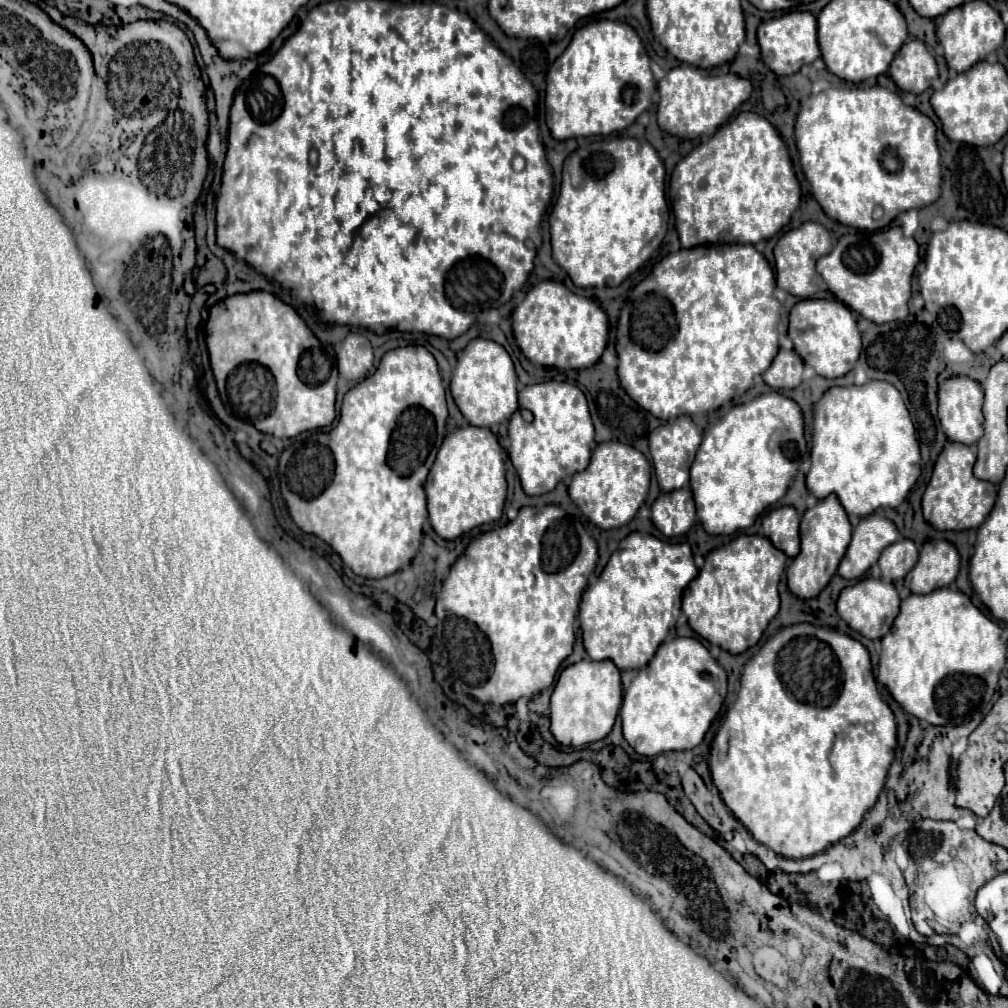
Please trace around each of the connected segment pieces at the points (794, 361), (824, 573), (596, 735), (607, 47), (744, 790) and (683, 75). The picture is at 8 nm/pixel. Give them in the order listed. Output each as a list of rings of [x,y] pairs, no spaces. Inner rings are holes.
[[[779,350],[779,354],[773,358],[771,366],[763,374],[763,380],[771,388],[791,390],[801,384],[803,378],[803,360],[795,350]]]
[[[835,494],[819,500],[815,506],[807,508],[801,518],[801,552],[795,556],[787,570],[789,590],[799,598],[815,598],[837,572],[837,566],[851,542],[851,522],[845,508]]]
[[[583,658],[567,666],[551,694],[551,732],[563,746],[583,746],[589,742],[603,740],[617,718],[623,700],[621,672],[611,660]]]
[[[595,20],[573,34],[565,52],[551,64],[547,72],[547,126],[555,140],[567,140],[577,136],[607,136],[611,132],[631,126],[637,116],[653,104],[655,90],[657,82],[651,72],[651,58],[647,56],[635,28],[615,20]]]
[[[813,624],[787,626],[761,646],[761,650],[745,664],[743,674],[741,674],[741,688],[739,688],[737,700],[727,710],[727,716],[723,722],[725,724],[721,724],[721,728],[713,740],[711,760],[709,760],[713,784],[721,792],[721,798],[727,804],[727,808],[735,814],[735,818],[739,822],[743,822],[743,826],[751,832],[751,836],[757,842],[763,842],[767,848],[775,850],[777,854],[783,854],[785,858],[807,858],[807,856],[819,854],[829,844],[835,844],[841,838],[849,836],[861,824],[863,814],[869,808],[873,808],[873,804],[877,802],[877,796],[885,784],[885,776],[887,776],[887,770],[893,762],[895,746],[897,746],[895,716],[893,716],[889,704],[881,698],[881,692],[879,692],[875,676],[873,676],[871,658],[869,658],[867,648],[859,640],[855,640],[839,630],[819,628]]]
[[[677,66],[667,72],[667,76],[659,82],[659,126],[675,136],[683,138],[697,138],[697,136],[711,136],[715,130],[727,122],[733,110],[743,104],[753,92],[753,86],[747,78],[727,72],[727,74],[711,74],[709,70],[697,66]]]

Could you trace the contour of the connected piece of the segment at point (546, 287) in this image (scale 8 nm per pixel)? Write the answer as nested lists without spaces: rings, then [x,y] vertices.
[[[543,280],[533,286],[521,306],[513,312],[513,334],[521,352],[541,366],[553,366],[561,370],[581,370],[593,366],[605,346],[609,334],[609,320],[605,310],[591,298],[573,294],[563,282]]]

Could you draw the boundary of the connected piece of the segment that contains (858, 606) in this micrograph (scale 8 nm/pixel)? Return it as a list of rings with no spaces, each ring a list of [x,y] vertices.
[[[865,578],[865,580],[859,580],[857,584],[853,586],[847,586],[841,590],[839,594],[839,600],[837,600],[837,614],[859,634],[863,634],[865,638],[883,638],[895,616],[899,614],[899,604],[901,604],[901,598],[895,590],[895,586],[891,582],[883,582],[879,578]]]

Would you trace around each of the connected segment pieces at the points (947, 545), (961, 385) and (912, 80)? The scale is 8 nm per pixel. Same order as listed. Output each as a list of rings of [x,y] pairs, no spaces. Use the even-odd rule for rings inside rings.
[[[929,540],[919,552],[915,568],[905,576],[905,584],[915,594],[951,586],[957,578],[961,558],[949,540]]]
[[[953,376],[939,386],[939,420],[951,442],[975,444],[983,436],[983,388],[977,380],[967,376]]]
[[[911,38],[901,46],[889,74],[901,90],[921,94],[931,86],[931,80],[937,78],[937,62],[929,54],[925,42]]]

